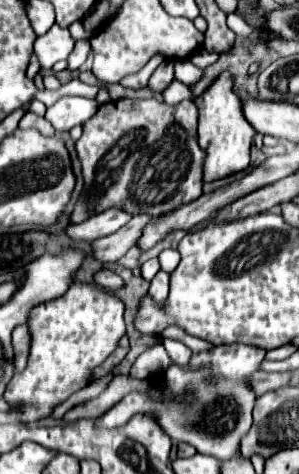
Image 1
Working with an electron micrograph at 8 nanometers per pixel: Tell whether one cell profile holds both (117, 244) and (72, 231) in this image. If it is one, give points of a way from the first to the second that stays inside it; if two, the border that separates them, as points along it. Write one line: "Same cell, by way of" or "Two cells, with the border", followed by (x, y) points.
Two cells, with the border (92, 242), (117, 232), (133, 217)

